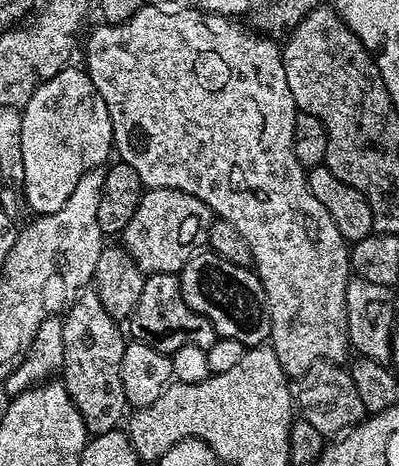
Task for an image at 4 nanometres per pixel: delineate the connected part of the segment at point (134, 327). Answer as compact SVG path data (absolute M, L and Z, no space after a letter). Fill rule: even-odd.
M178 274L147 275L144 278L141 297L137 297L137 305L131 311L129 326L130 338L134 342L144 343L164 353L176 351L185 345L197 345L206 352L217 338L211 322L201 317L201 313L197 313L185 301Z

